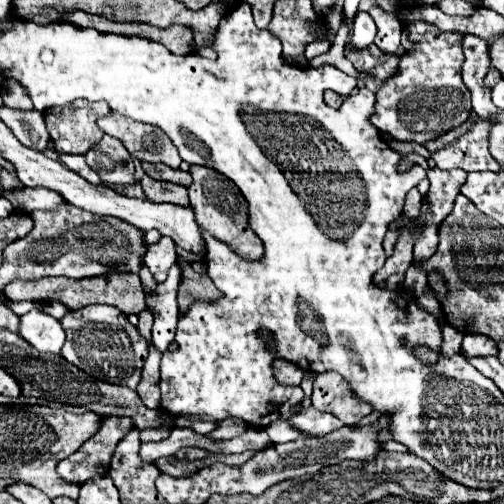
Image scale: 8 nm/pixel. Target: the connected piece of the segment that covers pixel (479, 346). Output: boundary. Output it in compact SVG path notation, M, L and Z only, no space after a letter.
M464 334L460 351L468 357L490 356L497 354L496 343L480 334Z

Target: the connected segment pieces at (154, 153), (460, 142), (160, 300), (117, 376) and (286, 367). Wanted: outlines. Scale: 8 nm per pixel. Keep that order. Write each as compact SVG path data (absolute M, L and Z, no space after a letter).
M110 111L108 115L98 119L98 127L104 133L122 141L128 153L140 161L164 163L172 169L178 169L182 163L178 149L174 147L170 137L154 125L138 123L134 119L128 119L128 117L122 117L120 113Z
M474 121L474 129L464 133L448 147L436 151L431 158L442 170L464 169L464 171L500 171L500 165L488 151L490 125L486 121Z
M176 263L168 271L168 279L164 283L158 283L154 289L144 287L146 305L150 313L154 315L152 325L152 341L160 353L168 349L168 345L174 341L176 321L178 321L178 285L182 281L182 267Z
M86 305L84 309L70 311L62 319L62 329L66 329L66 343L60 355L76 365L78 369L90 373L100 381L110 381L118 385L126 385L128 389L136 389L142 373L144 359L148 357L148 343L136 331L136 327L128 321L124 313L120 313L112 305Z
M276 360L273 367L276 379L284 385L300 385L305 374L305 371L287 361Z

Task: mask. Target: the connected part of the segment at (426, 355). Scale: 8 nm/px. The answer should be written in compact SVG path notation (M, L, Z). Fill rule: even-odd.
M418 347L418 349L414 349L414 355L418 355L420 357L420 361L424 363L424 365L436 365L438 363L438 355L432 351L432 349L426 349L426 347Z

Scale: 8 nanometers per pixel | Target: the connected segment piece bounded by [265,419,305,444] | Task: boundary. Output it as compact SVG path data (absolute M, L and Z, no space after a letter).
M277 419L265 428L273 444L282 444L304 437L304 433L296 431L285 421Z

